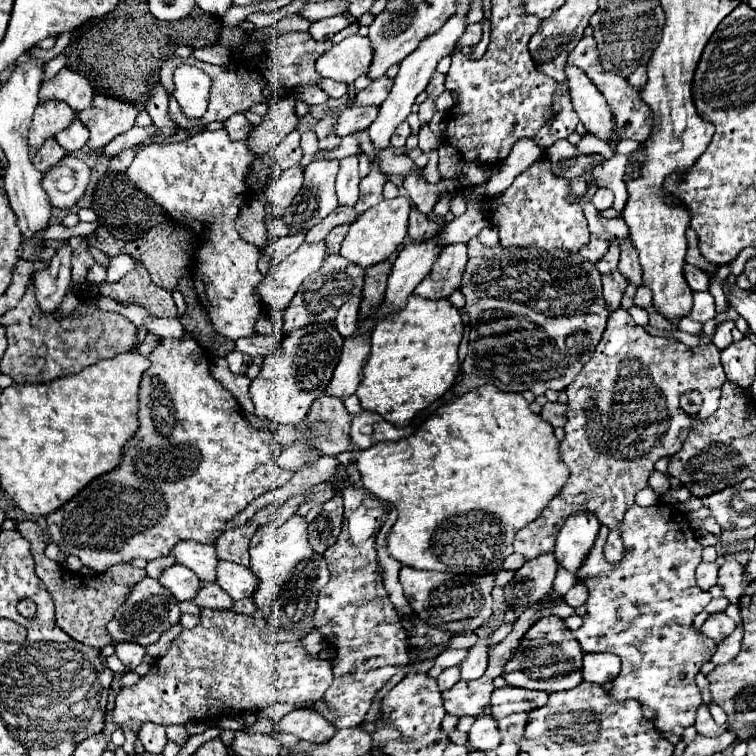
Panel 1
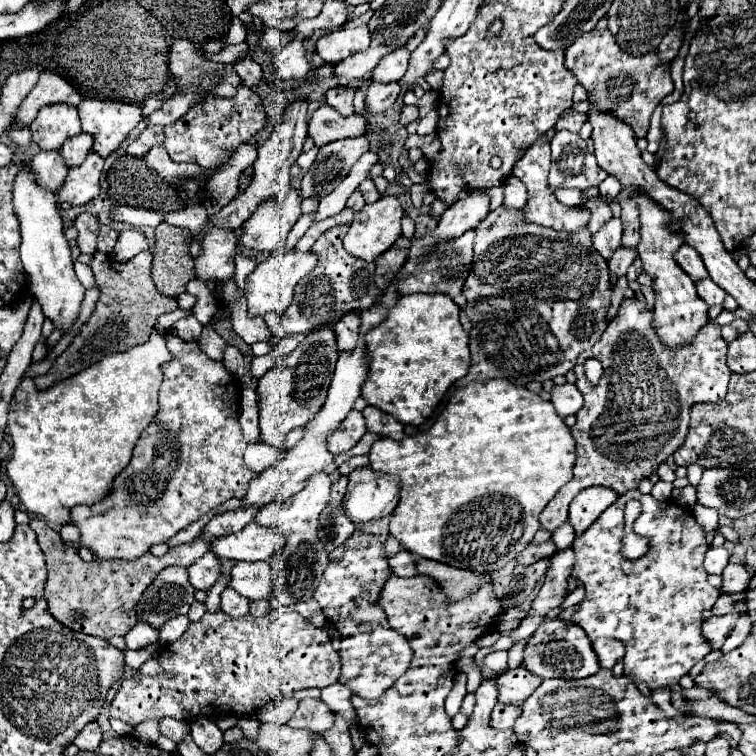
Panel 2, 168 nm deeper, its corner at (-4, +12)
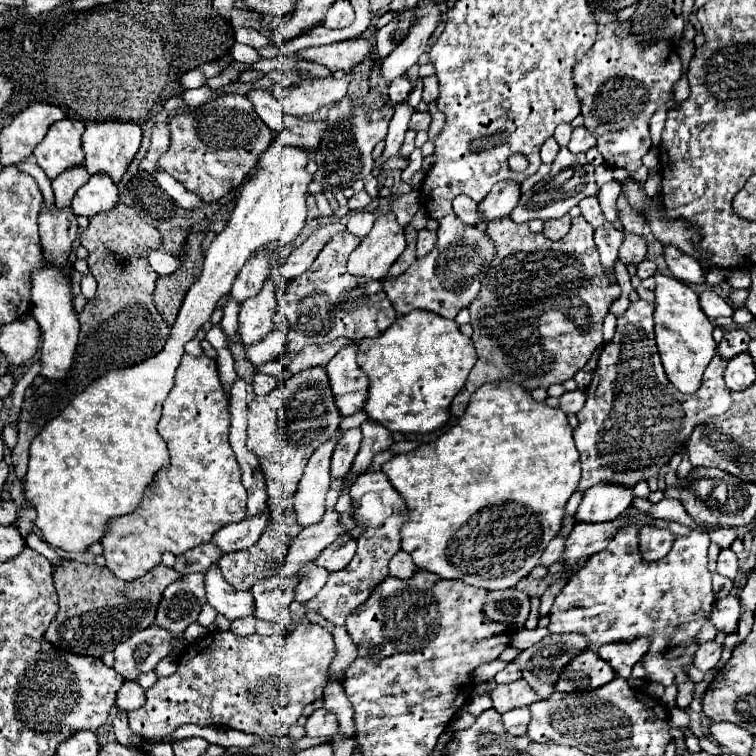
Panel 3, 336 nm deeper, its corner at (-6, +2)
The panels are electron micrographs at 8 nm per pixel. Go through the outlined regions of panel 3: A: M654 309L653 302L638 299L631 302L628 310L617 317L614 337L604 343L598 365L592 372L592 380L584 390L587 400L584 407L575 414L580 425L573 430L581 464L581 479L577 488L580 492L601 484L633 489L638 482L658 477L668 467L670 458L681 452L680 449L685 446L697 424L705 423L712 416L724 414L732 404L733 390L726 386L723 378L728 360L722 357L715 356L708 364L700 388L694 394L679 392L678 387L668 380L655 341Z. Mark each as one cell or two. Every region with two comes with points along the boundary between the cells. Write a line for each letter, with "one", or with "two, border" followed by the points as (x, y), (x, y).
A: one

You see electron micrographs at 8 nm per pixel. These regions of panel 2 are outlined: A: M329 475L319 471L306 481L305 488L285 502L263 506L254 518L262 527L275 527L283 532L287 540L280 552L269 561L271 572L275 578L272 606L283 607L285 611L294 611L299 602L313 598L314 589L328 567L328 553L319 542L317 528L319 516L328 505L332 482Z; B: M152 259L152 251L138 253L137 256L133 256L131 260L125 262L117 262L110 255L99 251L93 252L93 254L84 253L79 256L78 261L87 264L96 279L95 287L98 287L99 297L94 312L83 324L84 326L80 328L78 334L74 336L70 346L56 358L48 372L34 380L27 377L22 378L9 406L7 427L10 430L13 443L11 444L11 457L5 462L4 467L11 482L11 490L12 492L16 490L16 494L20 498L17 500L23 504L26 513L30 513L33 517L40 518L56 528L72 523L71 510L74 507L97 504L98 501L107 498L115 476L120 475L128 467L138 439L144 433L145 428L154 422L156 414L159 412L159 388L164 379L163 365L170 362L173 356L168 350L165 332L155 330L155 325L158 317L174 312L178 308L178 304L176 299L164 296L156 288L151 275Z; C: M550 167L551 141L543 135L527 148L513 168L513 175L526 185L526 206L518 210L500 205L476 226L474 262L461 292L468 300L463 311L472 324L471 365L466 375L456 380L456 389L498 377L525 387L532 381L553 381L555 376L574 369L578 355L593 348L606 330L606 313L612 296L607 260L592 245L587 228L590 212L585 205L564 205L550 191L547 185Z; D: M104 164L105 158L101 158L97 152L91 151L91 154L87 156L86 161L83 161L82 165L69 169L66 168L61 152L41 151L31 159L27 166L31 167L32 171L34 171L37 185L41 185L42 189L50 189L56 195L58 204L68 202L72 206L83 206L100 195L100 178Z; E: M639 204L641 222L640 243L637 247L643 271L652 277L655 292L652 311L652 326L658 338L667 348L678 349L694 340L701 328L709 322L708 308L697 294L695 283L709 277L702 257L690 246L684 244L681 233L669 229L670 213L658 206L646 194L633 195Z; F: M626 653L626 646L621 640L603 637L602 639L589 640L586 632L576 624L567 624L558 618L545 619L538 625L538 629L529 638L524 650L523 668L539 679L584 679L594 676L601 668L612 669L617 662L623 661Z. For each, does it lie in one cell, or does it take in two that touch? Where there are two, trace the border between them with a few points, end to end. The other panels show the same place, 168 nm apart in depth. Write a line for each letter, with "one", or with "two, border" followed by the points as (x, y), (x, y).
A: one
B: two, border (154, 330), (143, 343), (122, 352), (108, 354), (45, 389), (38, 389), (34, 380)
C: two, border (521, 210), (527, 222), (538, 223), (555, 230), (573, 231), (586, 227)
D: two, border (69, 169), (63, 183), (56, 196)
E: two, border (683, 243), (673, 254), (673, 259), (694, 283)
F: two, border (592, 641), (591, 645), (601, 667)

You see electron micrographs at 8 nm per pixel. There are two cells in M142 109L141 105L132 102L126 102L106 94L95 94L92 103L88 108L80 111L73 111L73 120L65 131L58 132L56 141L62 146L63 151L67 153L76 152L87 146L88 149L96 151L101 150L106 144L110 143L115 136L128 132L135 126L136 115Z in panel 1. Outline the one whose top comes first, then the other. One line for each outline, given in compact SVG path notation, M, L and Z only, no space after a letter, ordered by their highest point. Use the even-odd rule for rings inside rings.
M95 94L88 108L78 113L79 120L88 127L87 148L101 150L115 136L128 132L135 126L136 115L141 109L141 105L132 102Z
M73 111L73 120L65 131L58 132L56 141L62 146L63 151L67 153L76 152L87 146L89 131L86 124L82 123L78 117L78 111Z

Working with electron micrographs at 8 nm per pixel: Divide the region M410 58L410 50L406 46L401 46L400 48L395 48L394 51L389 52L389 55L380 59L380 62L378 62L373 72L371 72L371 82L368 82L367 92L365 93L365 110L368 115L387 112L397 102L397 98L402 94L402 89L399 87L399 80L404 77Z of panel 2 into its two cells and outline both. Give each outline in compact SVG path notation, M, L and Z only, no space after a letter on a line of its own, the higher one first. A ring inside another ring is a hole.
M406 46L395 48L394 51L389 52L389 55L380 59L380 62L371 72L371 81L385 83L401 80L406 73L410 58L411 53Z
M389 81L385 83L368 82L365 93L365 110L368 115L375 115L387 112L397 102L397 98L402 94L399 81Z

